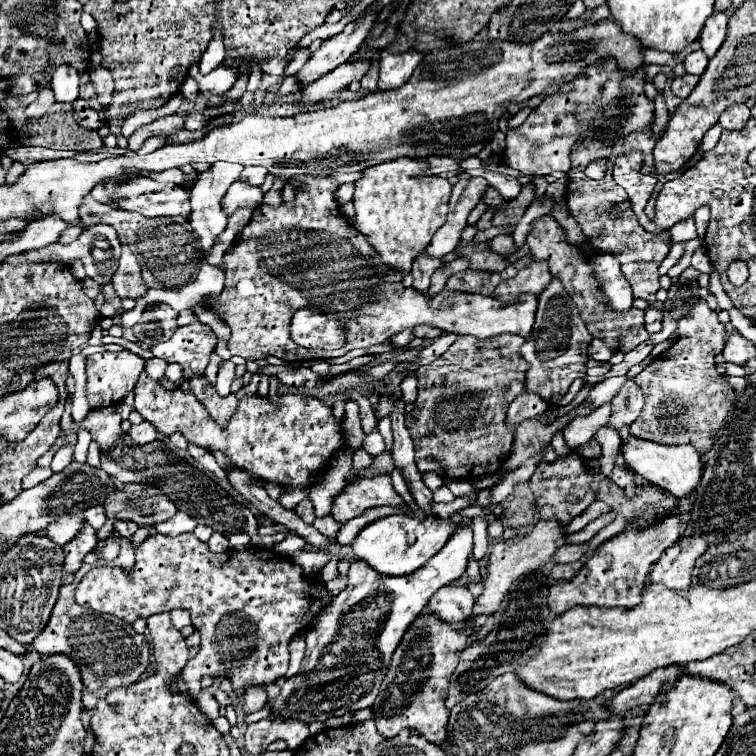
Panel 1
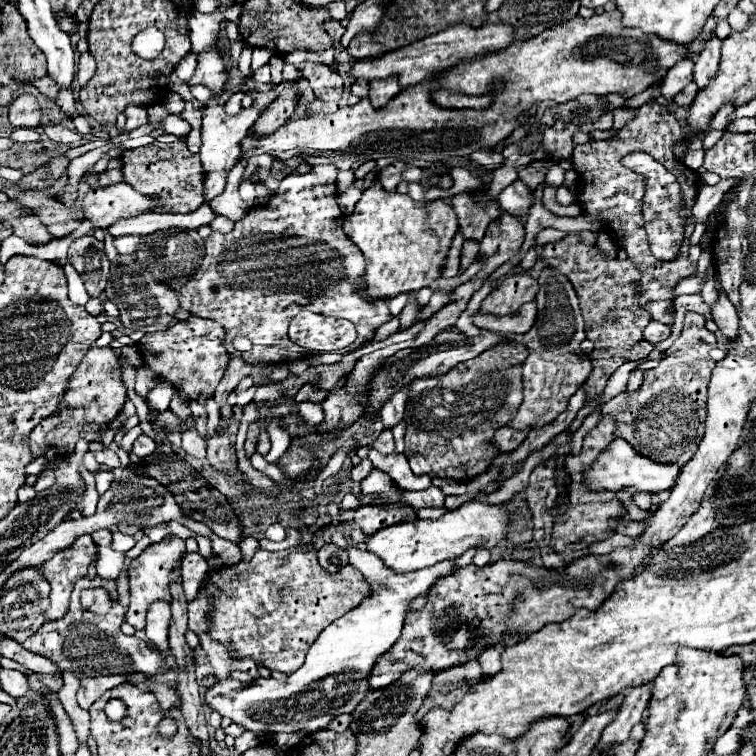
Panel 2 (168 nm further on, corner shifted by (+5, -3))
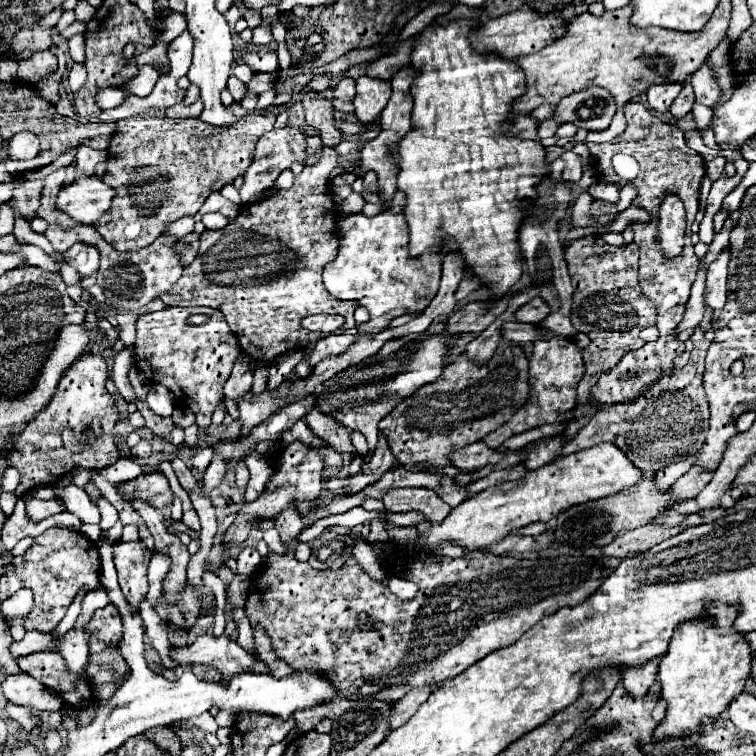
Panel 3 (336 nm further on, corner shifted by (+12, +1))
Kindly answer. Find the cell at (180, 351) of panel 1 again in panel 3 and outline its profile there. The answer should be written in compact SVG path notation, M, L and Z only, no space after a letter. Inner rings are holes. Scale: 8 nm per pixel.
M168 307L140 315L136 321L138 341L134 347L134 363L150 383L170 389L180 407L188 407L196 415L198 427L210 427L216 405L224 399L224 383L232 365L240 355L236 335L232 335L224 315L212 307Z

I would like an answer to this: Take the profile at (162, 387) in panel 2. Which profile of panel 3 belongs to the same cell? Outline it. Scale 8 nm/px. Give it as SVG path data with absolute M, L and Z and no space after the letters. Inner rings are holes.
M154 387L148 393L148 405L150 409L160 417L170 417L174 411L174 395L166 387Z

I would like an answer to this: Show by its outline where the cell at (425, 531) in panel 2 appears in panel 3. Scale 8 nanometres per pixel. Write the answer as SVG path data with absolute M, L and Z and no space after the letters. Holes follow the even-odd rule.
M600 443L590 449L558 457L536 471L526 471L526 475L518 481L488 487L486 491L462 501L442 523L432 525L428 531L428 543L436 547L442 541L452 541L468 549L486 549L520 527L536 521L548 523L558 513L574 505L620 493L638 481L640 471L630 463L630 459L618 451L616 445Z

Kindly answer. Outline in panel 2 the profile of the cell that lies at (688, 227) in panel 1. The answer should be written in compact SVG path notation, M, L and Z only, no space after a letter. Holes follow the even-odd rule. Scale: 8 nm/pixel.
M739 179L719 181L719 183L713 185L713 187L709 187L709 185L701 185L699 195L697 195L697 199L695 199L695 205L693 205L693 209L691 209L691 217L693 217L695 221L703 221L703 223L707 223L711 211L721 203L723 195L725 195L735 183L739 183Z

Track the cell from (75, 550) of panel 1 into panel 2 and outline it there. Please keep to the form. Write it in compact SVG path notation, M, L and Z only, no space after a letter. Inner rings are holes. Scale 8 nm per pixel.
M83 535L41 565L45 579L51 583L51 605L47 609L47 619L59 619L67 613L71 589L79 577L87 575L87 567L95 553L97 545L91 535Z

